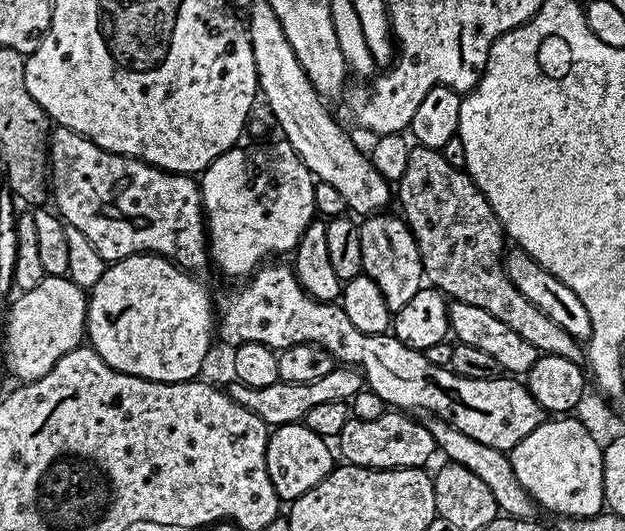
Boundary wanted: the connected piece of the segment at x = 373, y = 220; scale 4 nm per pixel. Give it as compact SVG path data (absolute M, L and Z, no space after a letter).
M381 211L365 216L359 222L362 239L363 276L374 279L386 299L388 308L395 311L401 309L422 287L425 280L424 268L416 240L408 222L395 212Z

